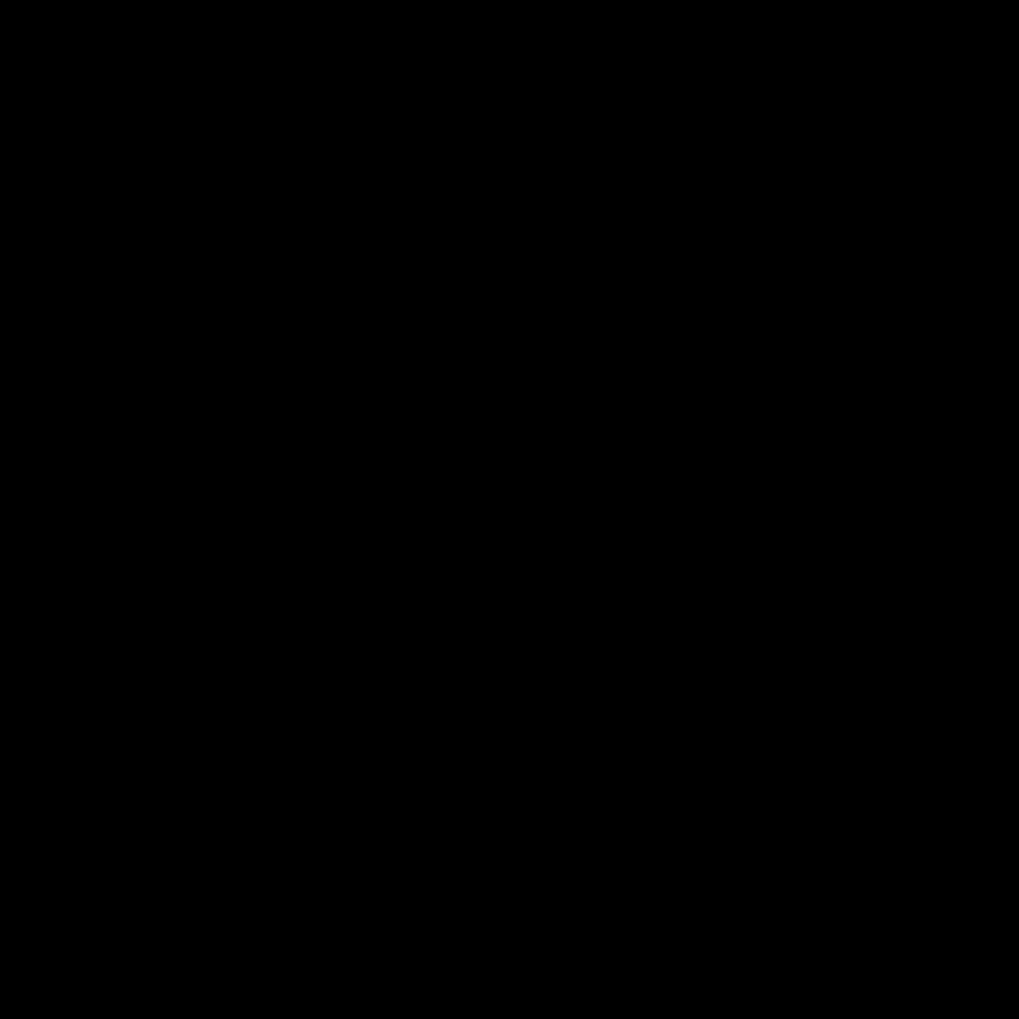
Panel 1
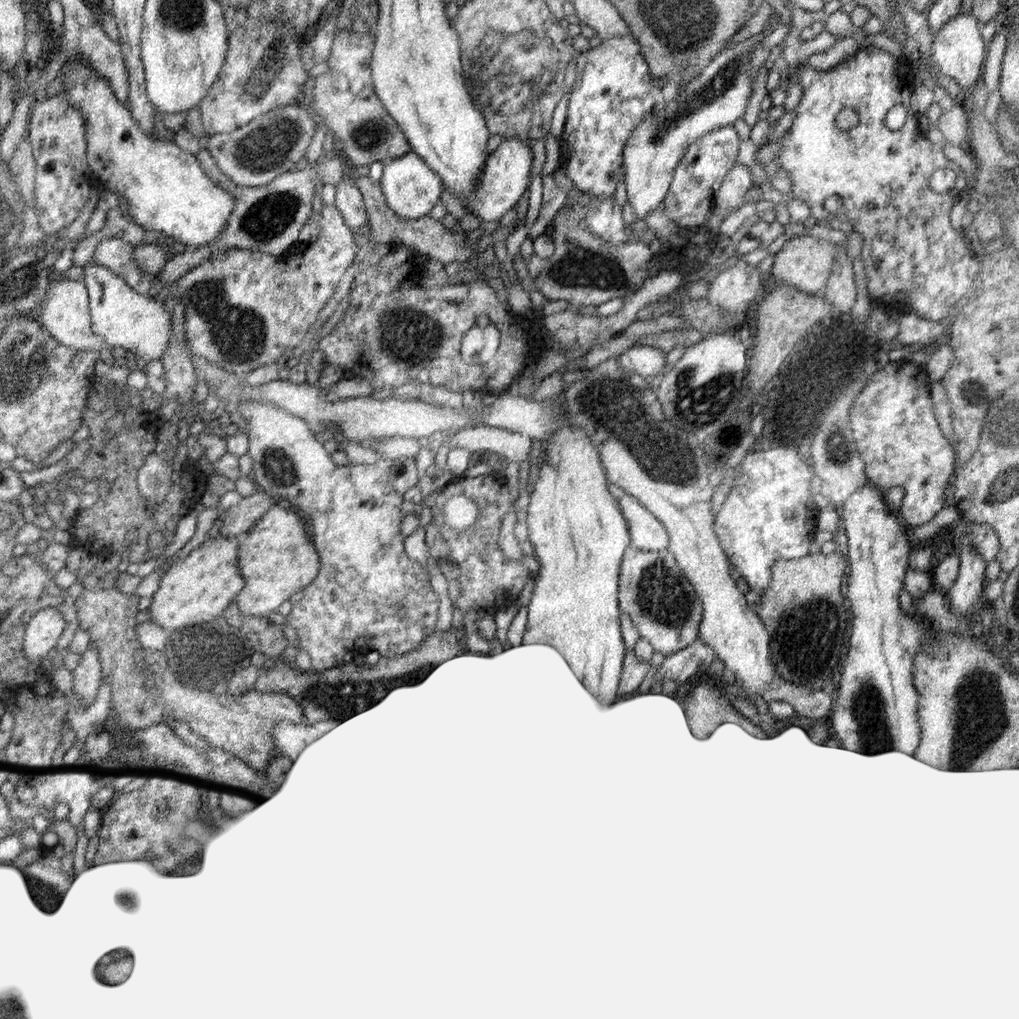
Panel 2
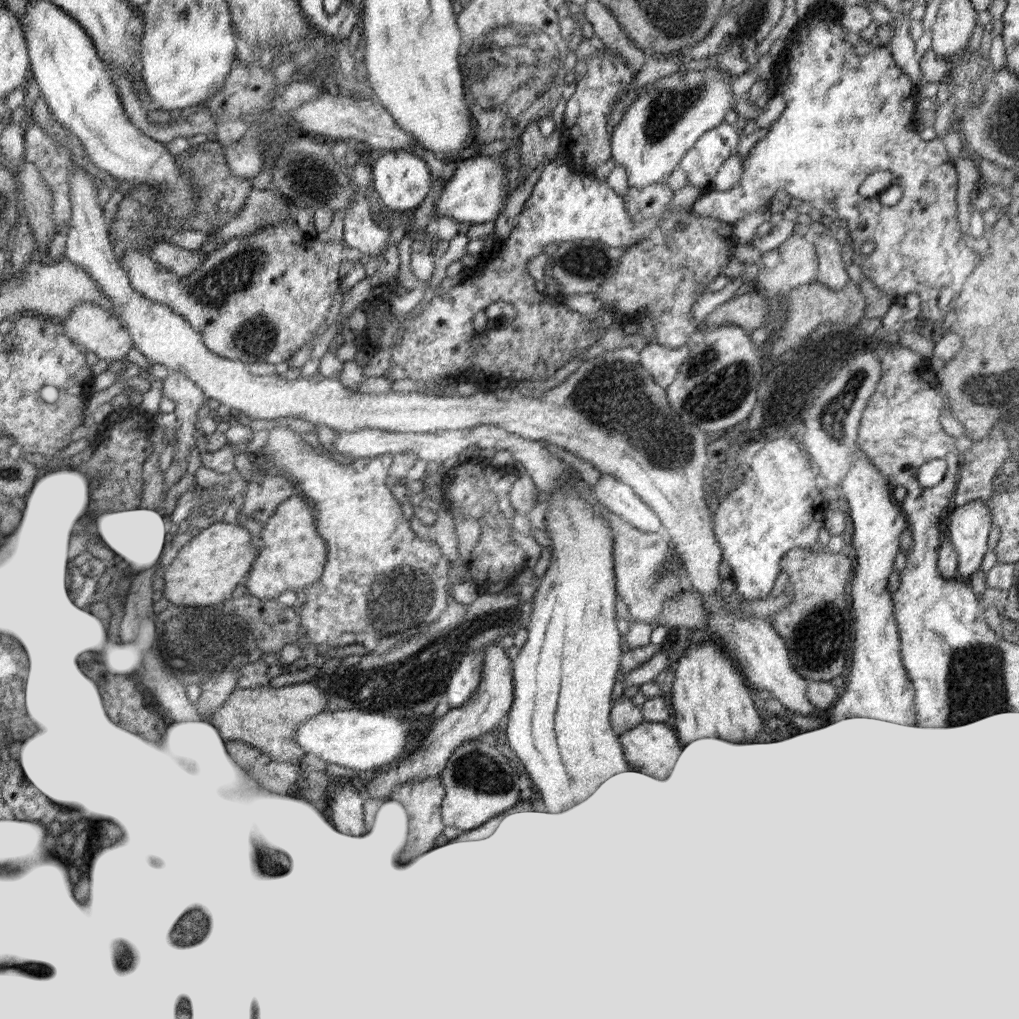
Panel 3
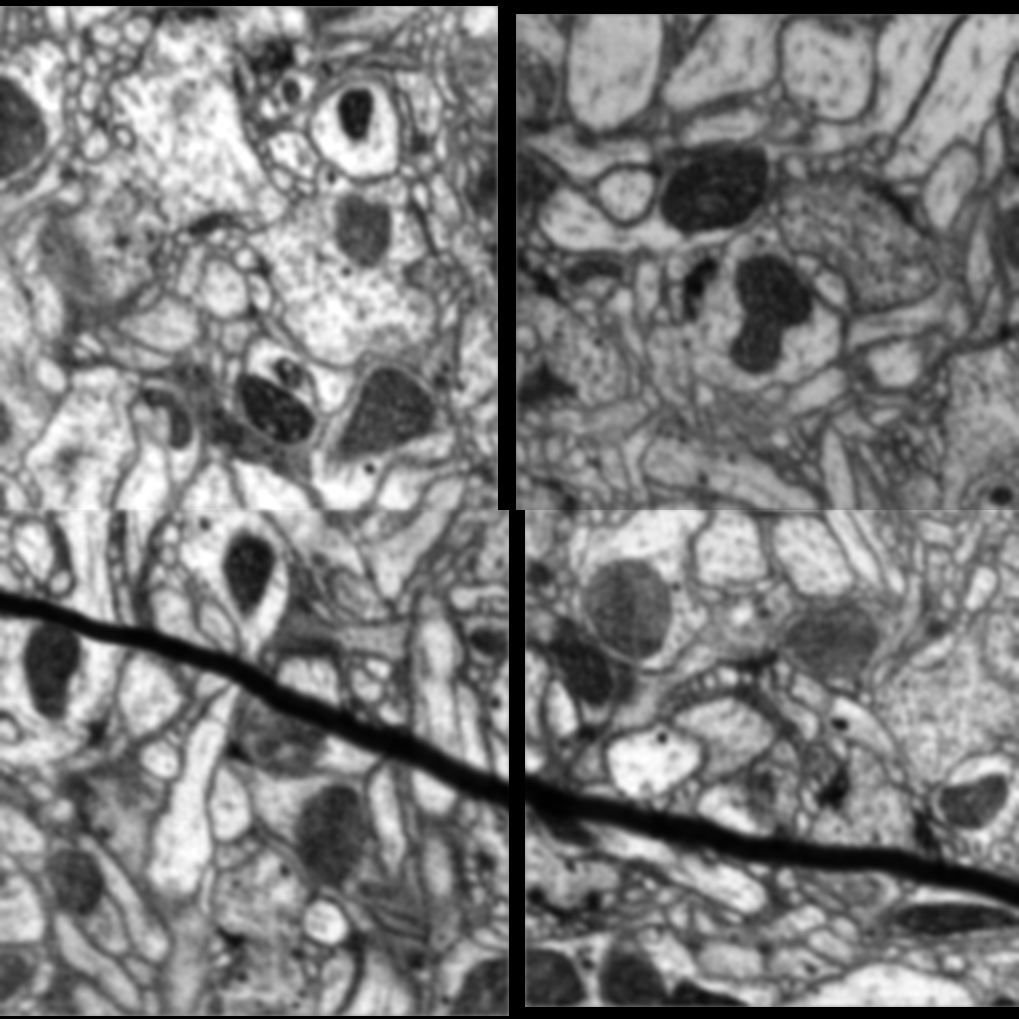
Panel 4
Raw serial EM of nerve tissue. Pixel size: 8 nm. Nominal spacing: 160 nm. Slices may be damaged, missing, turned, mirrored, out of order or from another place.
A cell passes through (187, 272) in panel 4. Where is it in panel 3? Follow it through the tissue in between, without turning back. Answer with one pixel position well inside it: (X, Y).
(831, 271)

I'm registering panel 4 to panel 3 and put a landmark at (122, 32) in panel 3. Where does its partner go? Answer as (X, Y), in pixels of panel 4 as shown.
(902, 46)

